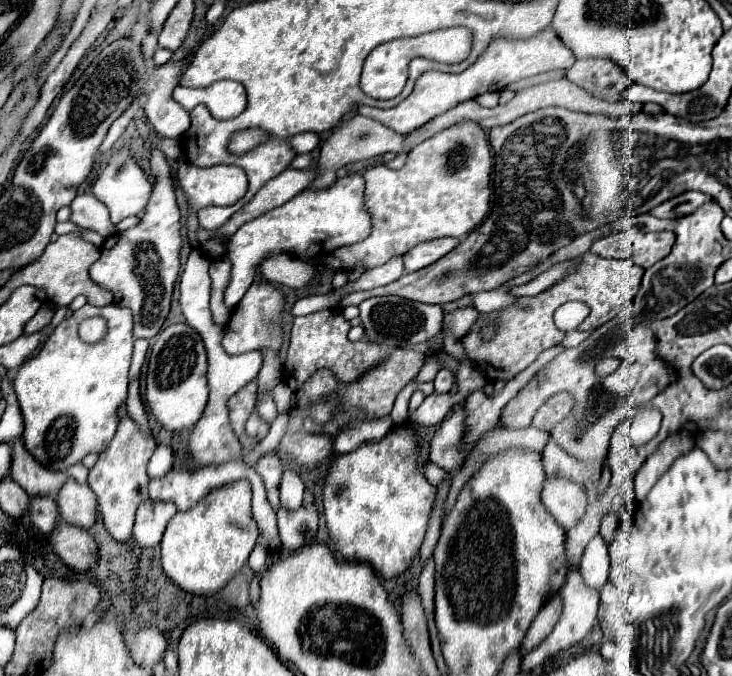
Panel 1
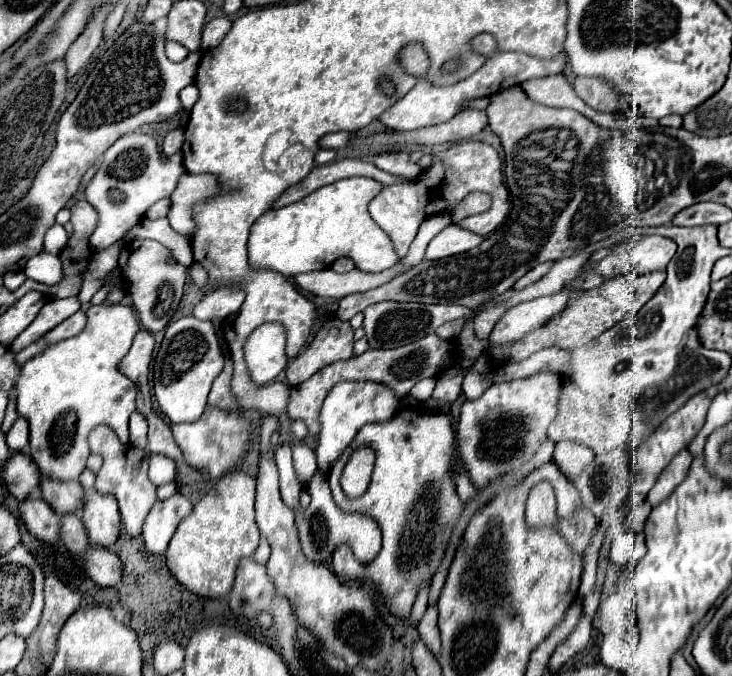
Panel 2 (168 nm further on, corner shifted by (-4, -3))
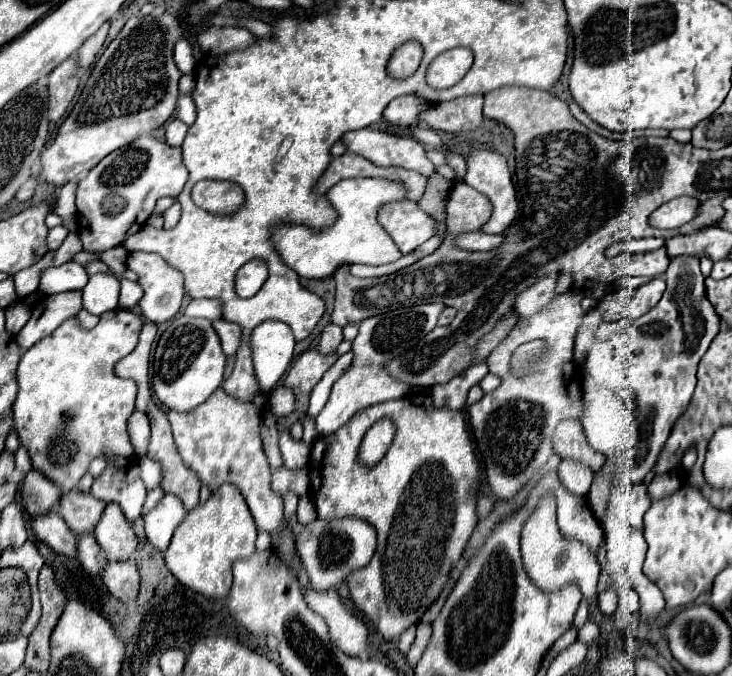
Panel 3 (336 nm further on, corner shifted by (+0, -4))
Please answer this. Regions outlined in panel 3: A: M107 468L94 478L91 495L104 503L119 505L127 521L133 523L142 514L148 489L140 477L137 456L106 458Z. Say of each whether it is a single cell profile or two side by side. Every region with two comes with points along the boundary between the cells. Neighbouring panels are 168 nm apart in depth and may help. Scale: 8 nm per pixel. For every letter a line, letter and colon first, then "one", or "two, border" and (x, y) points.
A: one

